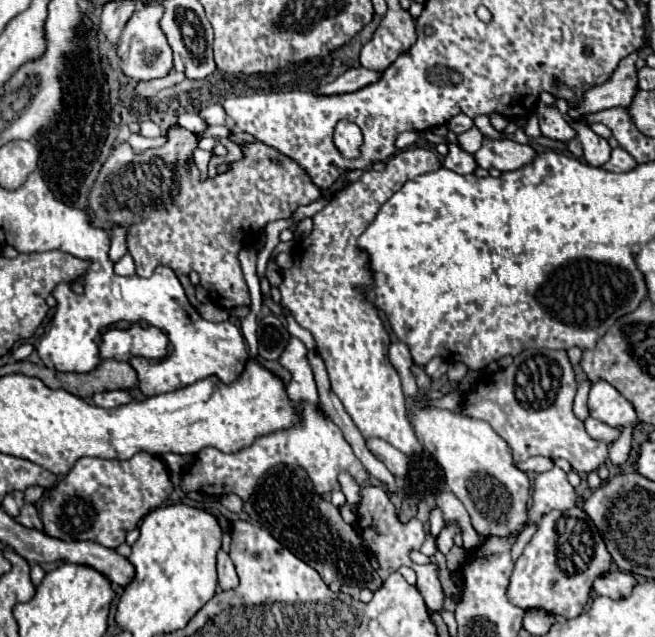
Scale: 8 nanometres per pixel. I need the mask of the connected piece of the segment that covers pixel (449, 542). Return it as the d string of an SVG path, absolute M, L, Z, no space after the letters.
M448 525L448 527L444 527L444 531L438 535L438 539L436 539L436 547L438 547L438 551L442 551L444 555L450 551L450 547L454 545L454 535L456 533L460 533L460 529L456 527L456 525Z

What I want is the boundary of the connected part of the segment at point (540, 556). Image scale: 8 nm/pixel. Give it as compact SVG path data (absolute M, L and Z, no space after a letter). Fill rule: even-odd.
M574 507L570 511L550 511L542 517L538 531L518 557L506 597L512 605L524 611L544 609L552 615L564 615L566 619L578 617L590 601L594 579L606 573L610 565L612 557L584 509Z

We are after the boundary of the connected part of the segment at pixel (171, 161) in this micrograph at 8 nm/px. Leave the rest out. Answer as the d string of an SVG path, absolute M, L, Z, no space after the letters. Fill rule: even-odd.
M178 125L168 127L166 135L166 145L158 149L148 149L142 155L132 153L126 143L116 145L88 195L88 205L96 213L92 225L100 229L112 229L116 225L130 227L128 251L134 257L136 273L140 277L150 277L158 265L170 267L176 275L188 275L190 271L196 271L200 275L200 285L208 291L212 303L224 309L250 305L250 293L238 261L238 249L250 245L252 231L258 233L268 223L290 217L300 205L310 205L312 201L316 201L320 197L320 191L316 185L310 183L310 177L298 163L264 143L250 143L242 147L244 157L240 161L232 163L232 167L216 179L206 179L204 183L200 183L200 173L196 165L188 165L188 159L192 157L198 143L196 137Z

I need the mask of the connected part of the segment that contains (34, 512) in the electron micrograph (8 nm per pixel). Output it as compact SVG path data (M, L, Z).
M24 505L20 515L16 517L16 521L28 529L38 529L42 531L42 521L40 521L40 515L38 515L38 509L34 505Z

